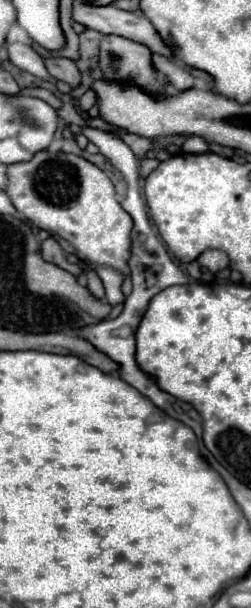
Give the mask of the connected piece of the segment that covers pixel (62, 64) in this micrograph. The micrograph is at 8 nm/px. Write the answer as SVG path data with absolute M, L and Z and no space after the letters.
M64 57L46 59L46 69L48 69L48 73L50 73L54 79L68 83L72 89L80 85L80 79L82 79L80 69L78 69L76 63L70 61L70 59L64 59Z

